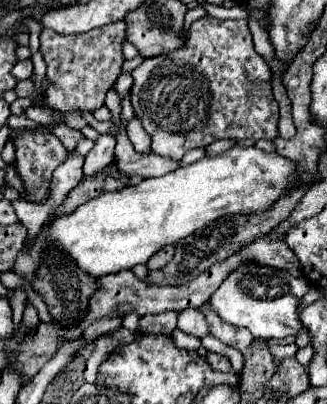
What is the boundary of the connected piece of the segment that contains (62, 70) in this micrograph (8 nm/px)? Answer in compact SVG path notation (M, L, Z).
M116 21L80 35L60 35L50 29L40 33L40 51L46 61L46 77L52 81L50 89L44 93L46 107L62 111L66 125L72 129L86 127L82 111L94 111L104 105L108 89L114 87L120 77L122 63L122 41L126 39L126 23Z

